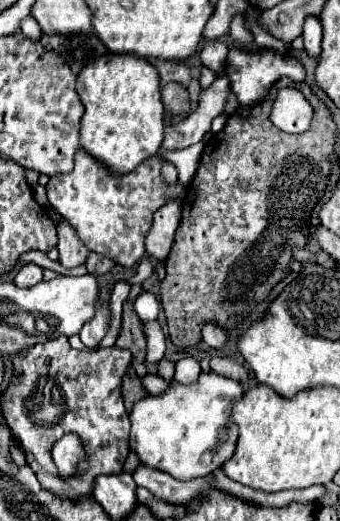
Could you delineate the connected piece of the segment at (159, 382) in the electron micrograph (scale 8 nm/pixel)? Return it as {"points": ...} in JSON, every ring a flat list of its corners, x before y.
{"points":[[153,374,153,376,143,376,141,378,141,384,143,384,143,388,149,392,149,394,159,394,159,392,163,392,167,386,169,386,169,382,165,382,163,378,159,378,157,374]]}

